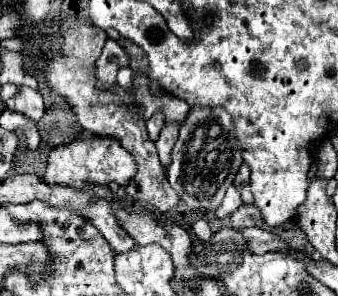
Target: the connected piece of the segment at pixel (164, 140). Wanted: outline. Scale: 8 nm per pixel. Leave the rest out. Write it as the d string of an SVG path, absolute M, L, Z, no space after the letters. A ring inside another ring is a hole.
M172 123L164 125L164 129L162 129L162 133L160 133L160 139L156 141L156 149L158 149L160 163L162 163L164 171L166 171L166 167L170 165L170 155L172 155L172 147L174 147L176 139L178 139L178 127L172 125Z

